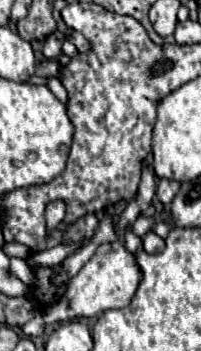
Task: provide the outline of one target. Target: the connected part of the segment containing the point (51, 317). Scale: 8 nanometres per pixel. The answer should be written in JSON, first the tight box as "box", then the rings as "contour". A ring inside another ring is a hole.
{"box":[42,239,142,325],"contour":[[[120,239],[112,243],[102,243],[92,255],[92,259],[70,281],[62,301],[56,301],[54,305],[50,305],[50,309],[44,309],[42,313],[44,323],[54,325],[58,323],[58,319],[72,321],[74,317],[94,317],[108,309],[122,309],[132,301],[140,281],[142,281],[142,269],[136,261],[136,255],[130,253]]]}

